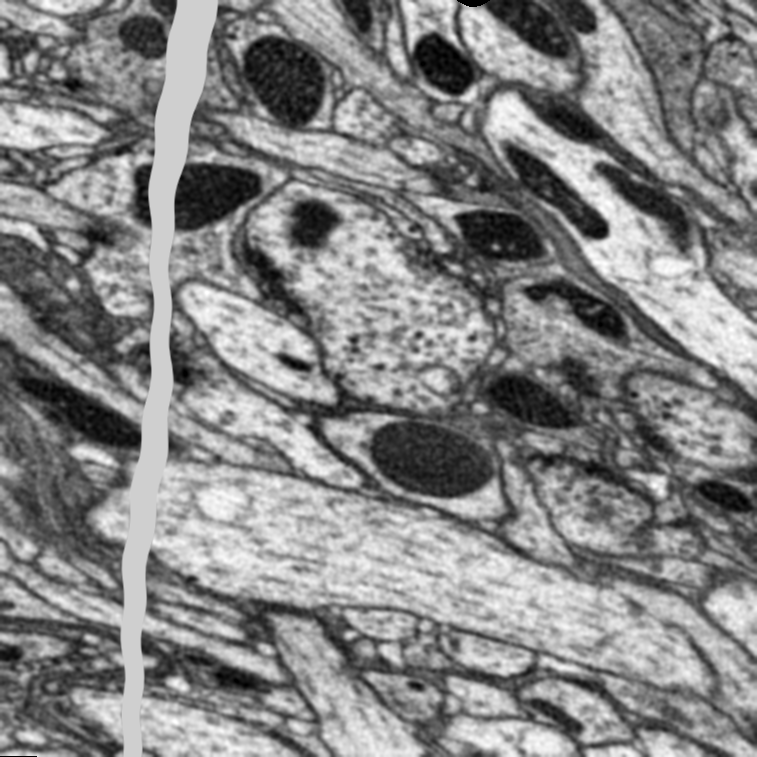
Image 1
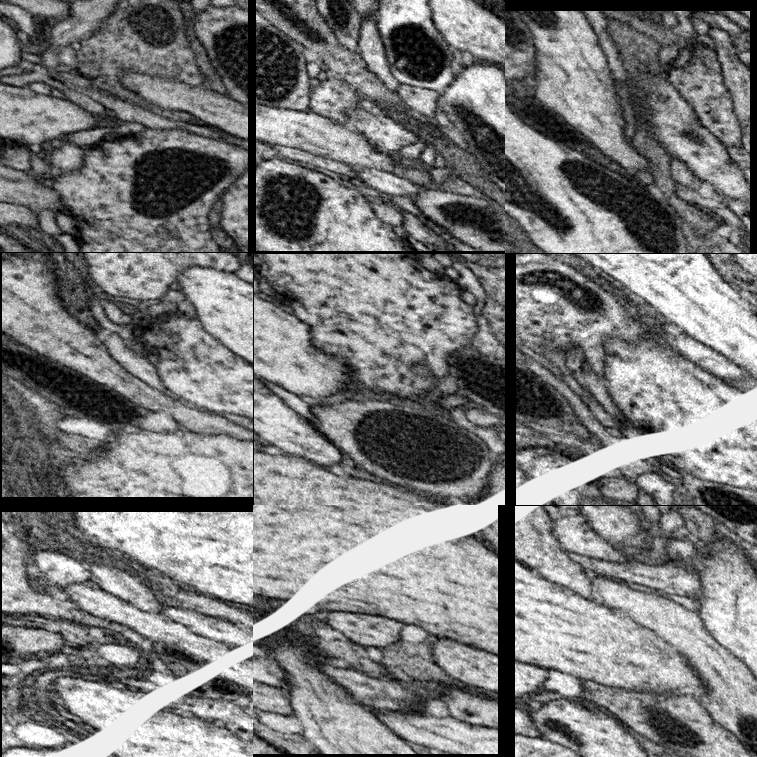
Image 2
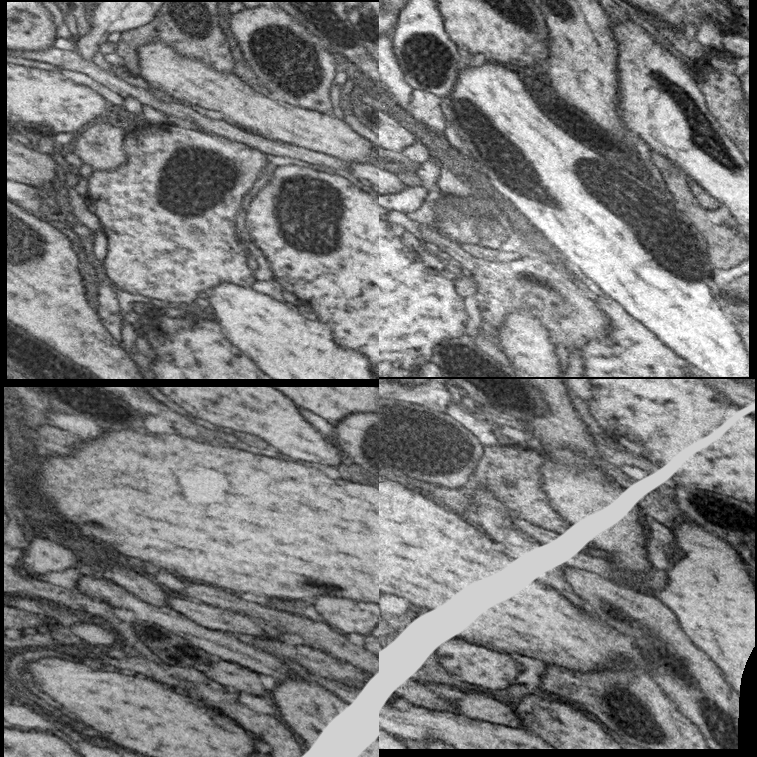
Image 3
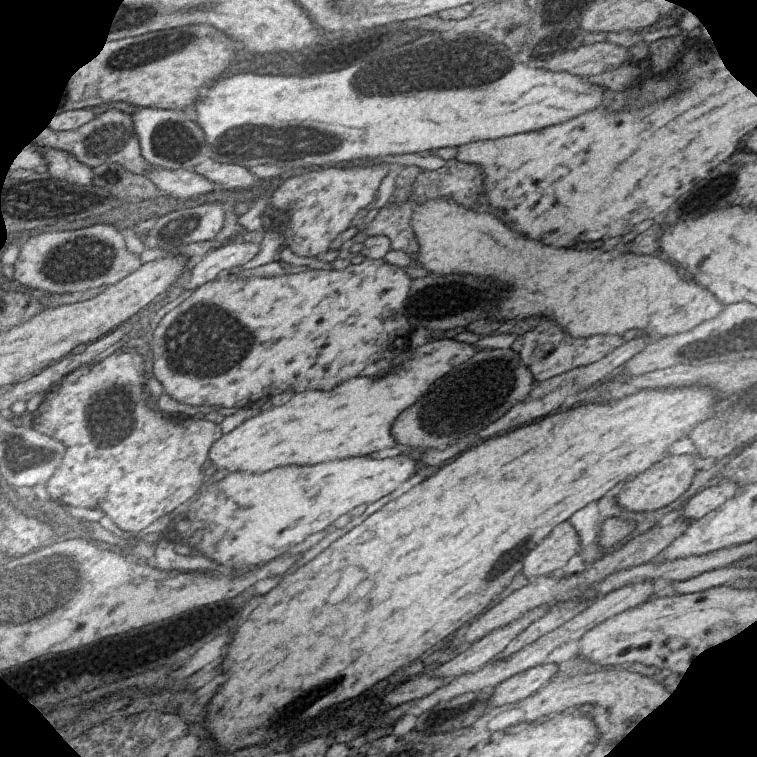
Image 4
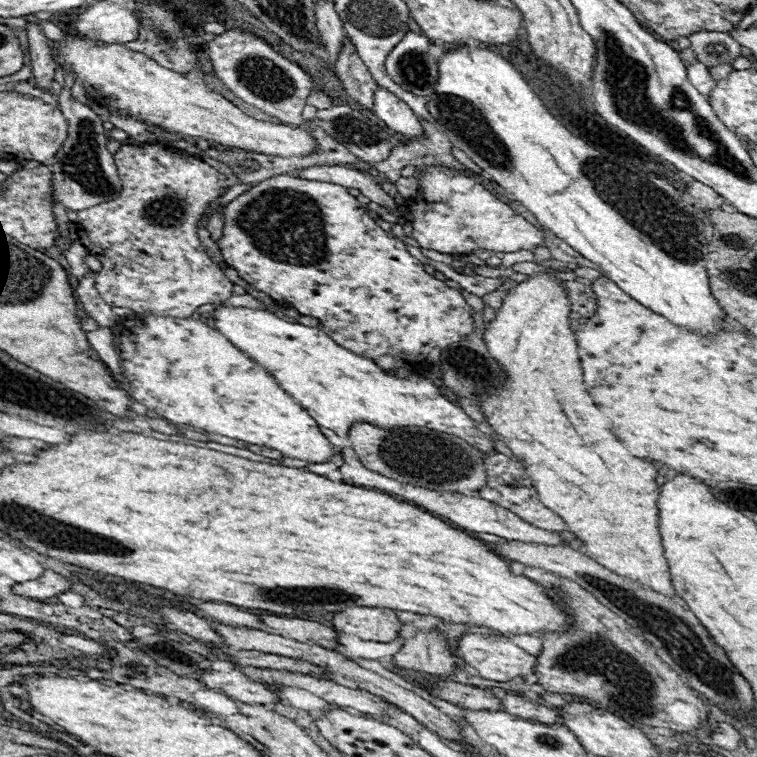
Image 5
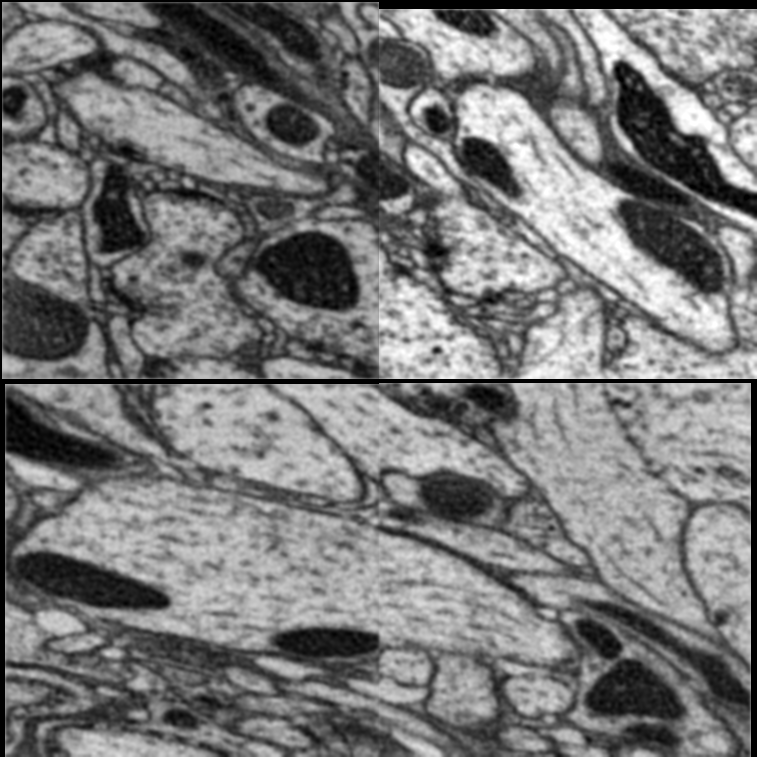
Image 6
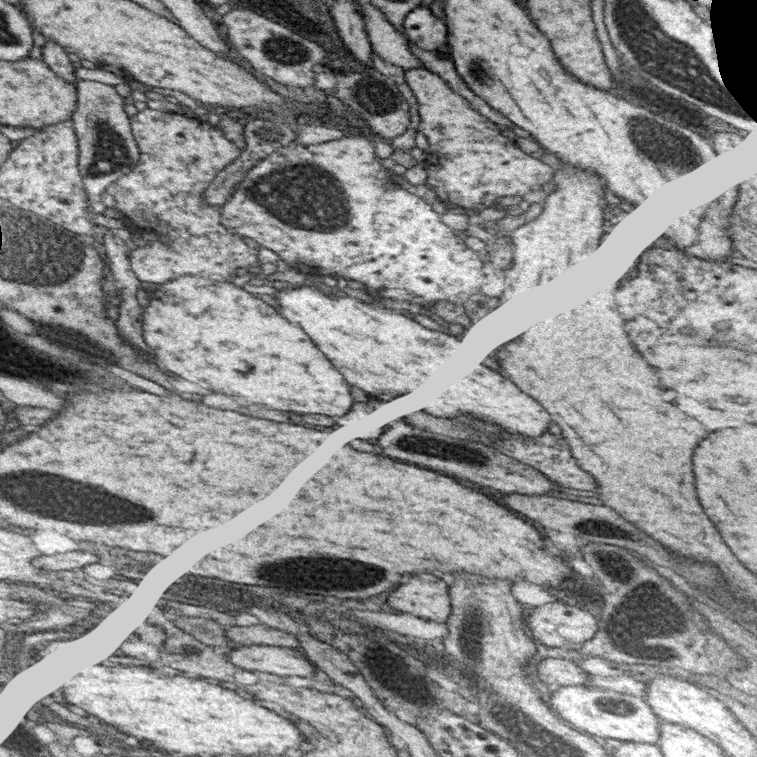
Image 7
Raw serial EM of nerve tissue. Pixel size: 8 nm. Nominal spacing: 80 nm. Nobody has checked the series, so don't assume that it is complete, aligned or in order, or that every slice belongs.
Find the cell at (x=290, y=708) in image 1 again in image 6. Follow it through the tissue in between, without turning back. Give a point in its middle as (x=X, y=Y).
(x=278, y=731)

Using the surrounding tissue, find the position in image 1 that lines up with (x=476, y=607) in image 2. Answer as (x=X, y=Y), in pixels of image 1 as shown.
(x=487, y=597)

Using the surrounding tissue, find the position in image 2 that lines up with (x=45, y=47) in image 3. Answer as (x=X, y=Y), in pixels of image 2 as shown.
(x=8, y=60)

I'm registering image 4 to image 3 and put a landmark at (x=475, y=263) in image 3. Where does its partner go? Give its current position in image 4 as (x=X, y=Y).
(x=367, y=230)

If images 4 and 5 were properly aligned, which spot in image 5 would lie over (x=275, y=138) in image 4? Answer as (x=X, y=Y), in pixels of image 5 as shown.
(x=487, y=140)

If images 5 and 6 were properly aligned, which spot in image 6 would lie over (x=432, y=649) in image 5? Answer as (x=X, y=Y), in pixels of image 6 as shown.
(x=467, y=690)

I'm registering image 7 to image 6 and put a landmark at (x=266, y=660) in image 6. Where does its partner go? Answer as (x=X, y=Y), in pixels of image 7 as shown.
(x=273, y=592)

